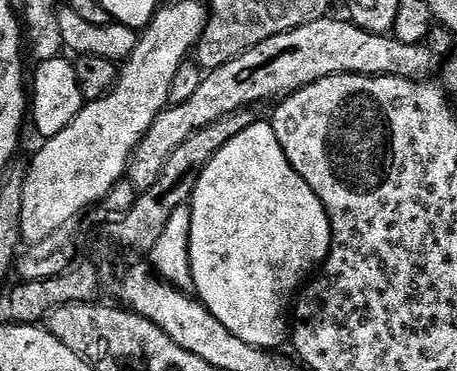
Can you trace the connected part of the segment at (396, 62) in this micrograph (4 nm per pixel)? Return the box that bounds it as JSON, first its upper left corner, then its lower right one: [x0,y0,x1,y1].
[125,18,440,192]

